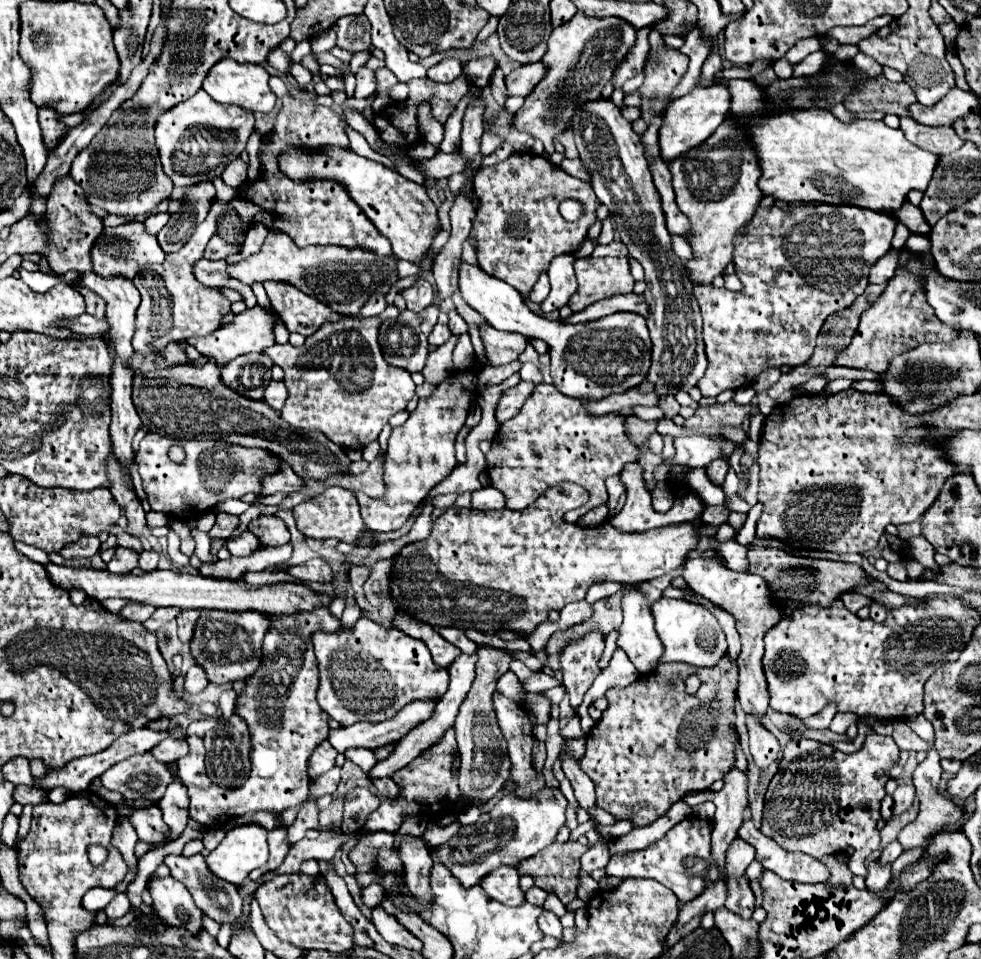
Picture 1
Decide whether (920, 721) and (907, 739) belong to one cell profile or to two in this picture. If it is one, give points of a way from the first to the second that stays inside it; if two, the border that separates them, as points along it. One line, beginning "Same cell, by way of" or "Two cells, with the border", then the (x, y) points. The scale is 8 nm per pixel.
Two cells, with the border (905, 720), (906, 723), (911, 727), (911, 730), (913, 730), (913, 732), (915, 732), (917, 736), (920, 736), (923, 740), (929, 741), (933, 744)

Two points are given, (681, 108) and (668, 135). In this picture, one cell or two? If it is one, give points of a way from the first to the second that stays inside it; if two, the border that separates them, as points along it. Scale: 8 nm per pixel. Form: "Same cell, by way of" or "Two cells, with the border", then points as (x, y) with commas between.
Same cell, by way of (672, 122)

